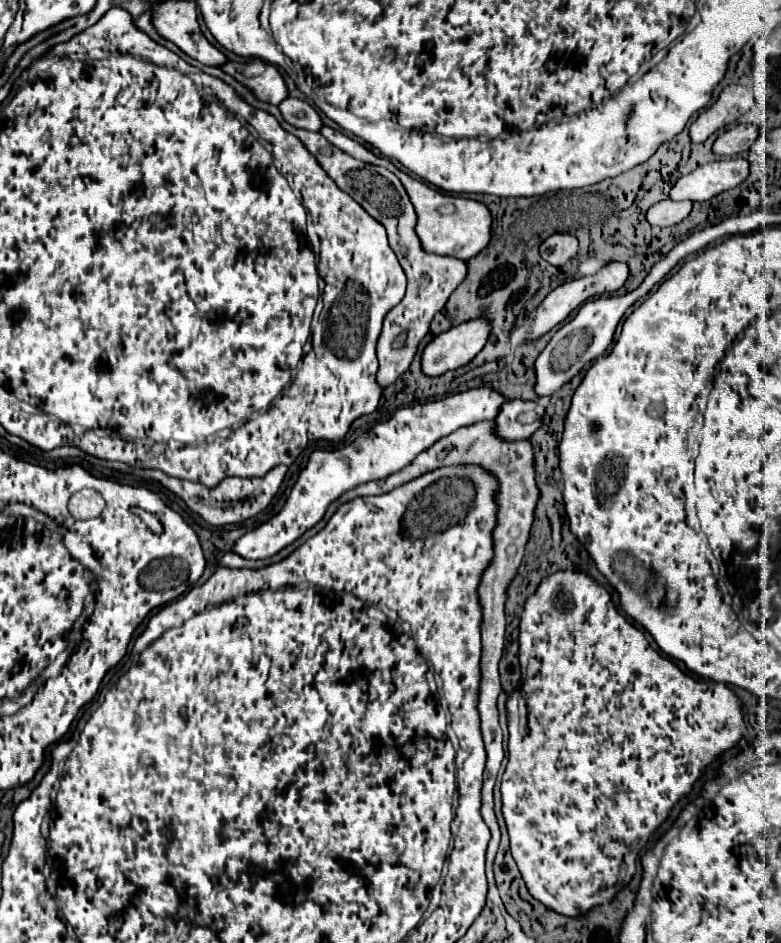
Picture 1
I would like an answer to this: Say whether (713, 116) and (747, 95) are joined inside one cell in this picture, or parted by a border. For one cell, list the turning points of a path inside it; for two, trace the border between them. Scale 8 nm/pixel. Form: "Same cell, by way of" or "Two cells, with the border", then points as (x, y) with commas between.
Same cell, by way of (728, 102)

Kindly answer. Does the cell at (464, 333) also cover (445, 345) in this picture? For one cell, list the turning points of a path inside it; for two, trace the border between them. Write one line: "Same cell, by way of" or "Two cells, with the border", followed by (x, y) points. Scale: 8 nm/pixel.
Same cell, by way of (454, 338)

